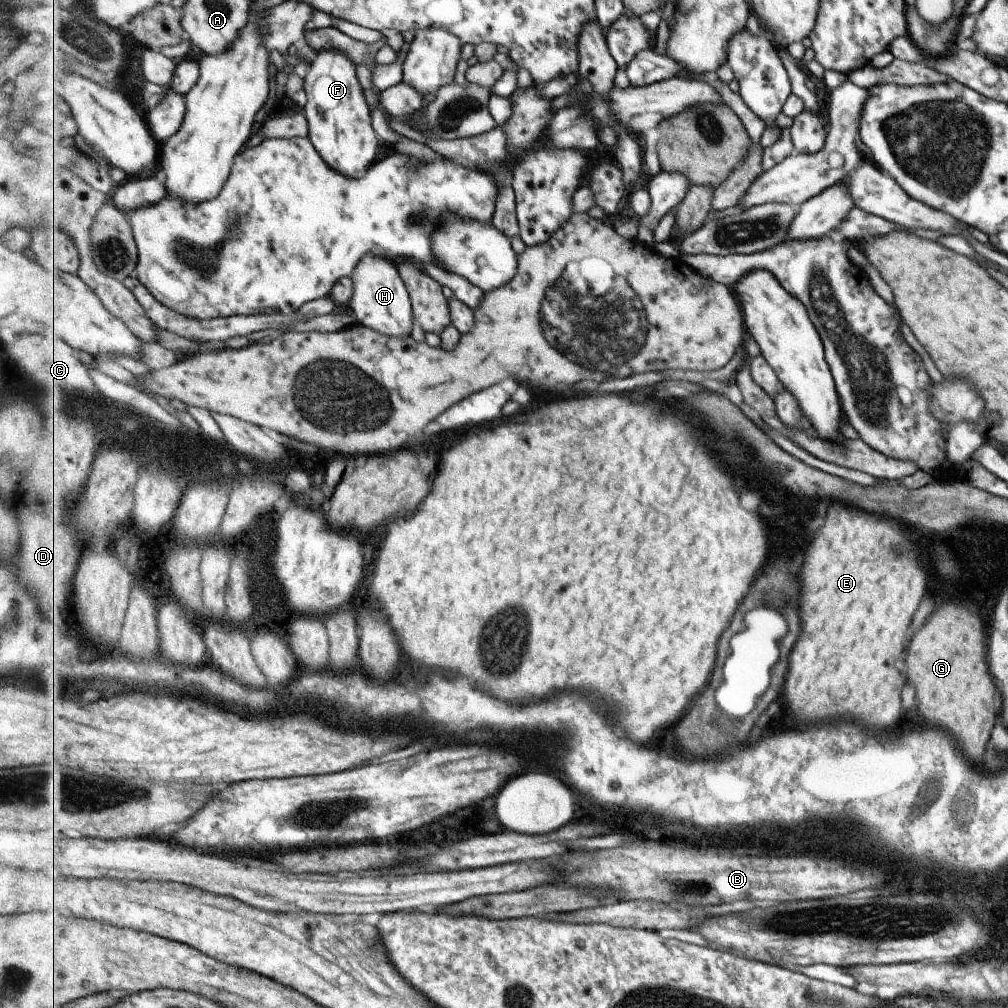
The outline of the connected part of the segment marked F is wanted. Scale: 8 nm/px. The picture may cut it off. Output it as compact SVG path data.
M323 50L319 52L310 64L303 78L303 89L306 93L307 102L303 106L305 116L310 124L309 138L314 143L315 148L319 151L324 159L335 170L355 178L359 172L368 171L379 156L379 145L381 144L382 130L378 130L372 122L372 114L367 106L363 88L359 84L357 78L357 64L351 58L351 54L347 54L345 50Z

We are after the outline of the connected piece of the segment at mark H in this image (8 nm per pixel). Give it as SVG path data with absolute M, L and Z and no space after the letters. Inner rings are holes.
M367 254L359 262L352 278L354 279L354 295L349 302L349 307L358 324L378 330L389 339L412 336L413 322L416 318L413 316L414 307L410 290L393 260L379 254Z

